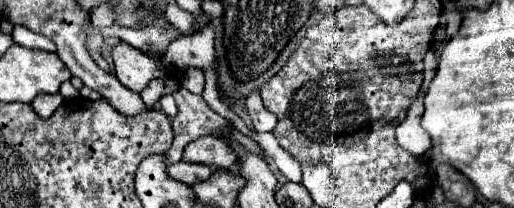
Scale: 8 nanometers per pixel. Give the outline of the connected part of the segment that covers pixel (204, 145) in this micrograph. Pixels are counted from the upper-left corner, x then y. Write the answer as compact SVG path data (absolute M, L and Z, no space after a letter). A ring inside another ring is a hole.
M200 136L194 142L188 142L184 148L184 162L198 162L212 168L232 170L236 162L236 154L230 150L230 146L216 136Z

